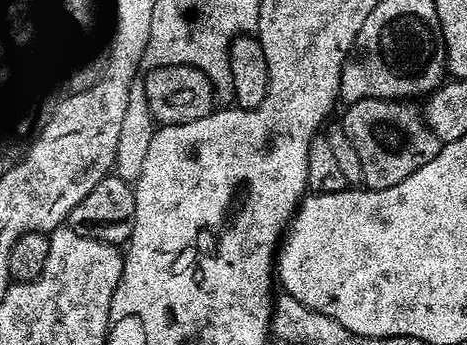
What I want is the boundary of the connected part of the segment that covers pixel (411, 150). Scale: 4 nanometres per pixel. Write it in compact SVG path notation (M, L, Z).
M362 99L346 108L341 126L349 141L353 141L357 157L361 157L363 183L370 190L389 189L437 157L439 139L428 125L424 112L420 108L418 111L415 105L401 99Z

